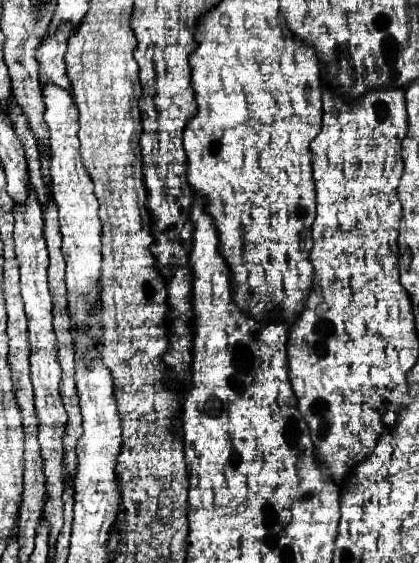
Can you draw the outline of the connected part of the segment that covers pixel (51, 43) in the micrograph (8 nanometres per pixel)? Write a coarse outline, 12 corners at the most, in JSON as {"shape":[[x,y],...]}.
{"shape":[[65,24],[37,50],[41,86],[69,88],[65,50],[71,26]]}

